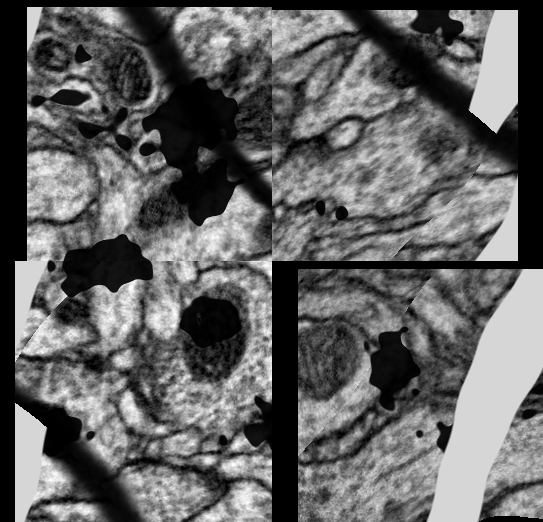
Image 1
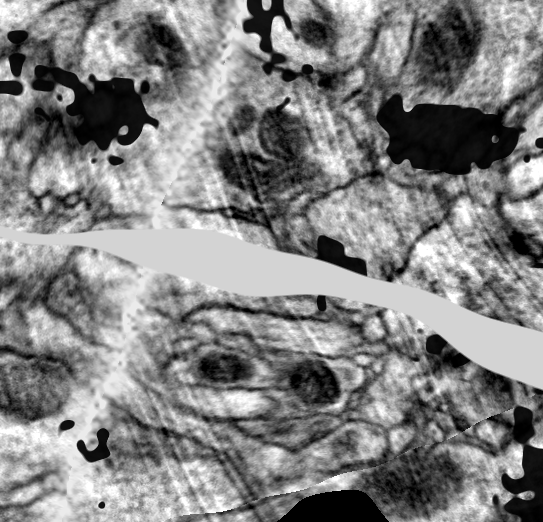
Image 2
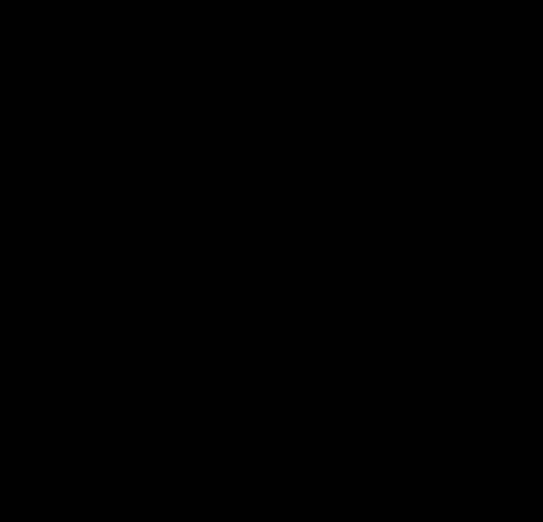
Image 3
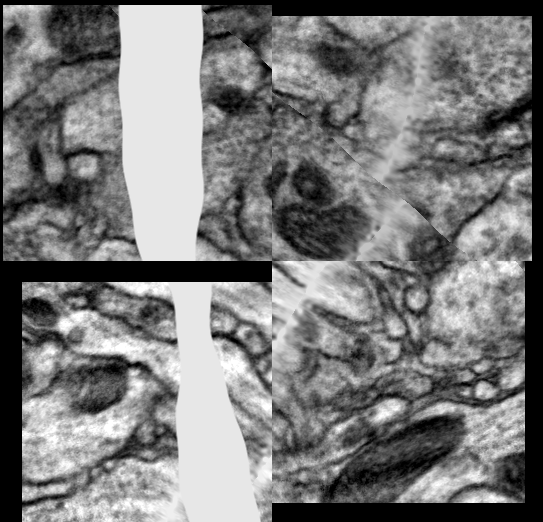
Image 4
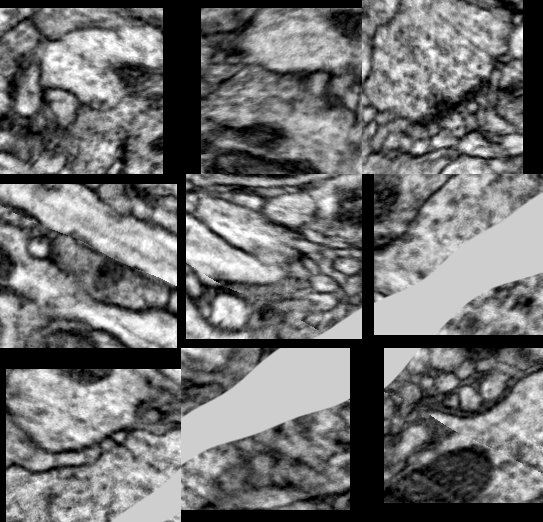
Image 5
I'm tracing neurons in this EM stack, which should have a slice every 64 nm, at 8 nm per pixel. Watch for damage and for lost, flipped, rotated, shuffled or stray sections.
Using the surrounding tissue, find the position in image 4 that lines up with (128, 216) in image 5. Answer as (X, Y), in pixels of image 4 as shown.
(229, 254)

